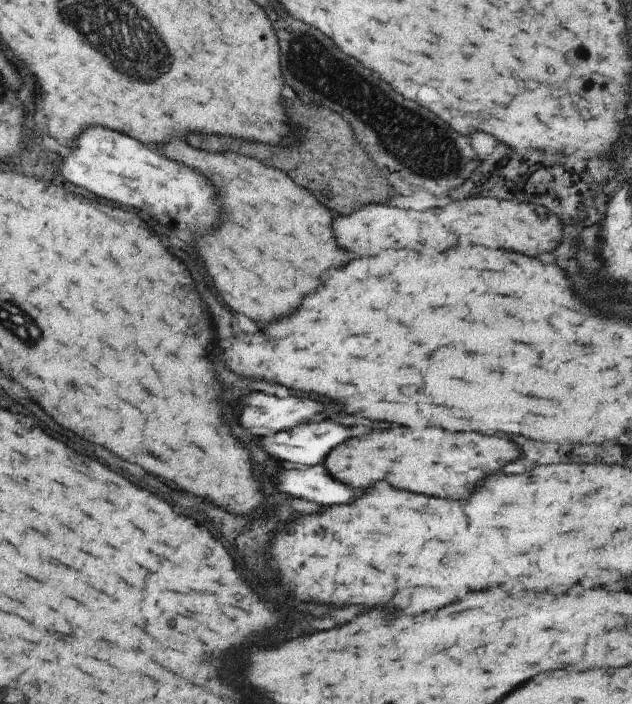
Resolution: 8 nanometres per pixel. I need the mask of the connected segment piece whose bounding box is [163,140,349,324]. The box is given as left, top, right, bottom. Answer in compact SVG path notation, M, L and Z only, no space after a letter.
M171 140L163 146L167 158L175 158L185 166L195 166L203 170L211 182L215 182L219 194L223 194L223 226L207 238L199 240L197 250L207 266L207 274L213 280L215 290L221 294L223 302L237 314L245 314L253 322L273 322L277 318L293 314L307 292L311 292L319 282L323 282L323 272L339 268L349 262L347 252L335 244L331 232L329 210L313 198L313 194L297 186L284 172L264 165L255 158L245 158L237 154L207 154L187 146L183 140Z

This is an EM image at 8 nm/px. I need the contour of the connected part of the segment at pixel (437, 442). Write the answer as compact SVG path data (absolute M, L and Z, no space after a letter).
M395 426L343 442L343 446L327 454L323 466L335 480L351 488L363 490L377 480L387 480L391 488L397 490L435 494L435 498L439 498L439 494L443 494L443 498L467 498L477 490L481 478L499 474L507 462L519 458L519 452L519 446L515 446L511 438L499 438L499 434L473 434L467 430L457 430L453 434L437 426L422 430Z

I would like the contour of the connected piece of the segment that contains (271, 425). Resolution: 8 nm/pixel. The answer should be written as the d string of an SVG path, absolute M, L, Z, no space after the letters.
M253 392L243 398L239 422L245 428L265 428L271 432L289 430L297 424L307 424L317 412L321 412L321 404L309 398L275 398L261 392Z

